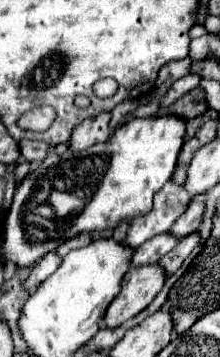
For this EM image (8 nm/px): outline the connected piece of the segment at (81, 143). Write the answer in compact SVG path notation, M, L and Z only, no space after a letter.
M103 111L95 117L87 119L85 123L77 125L77 129L73 131L73 137L69 139L71 149L83 151L95 143L107 141L109 139L109 121L111 121L111 111Z

